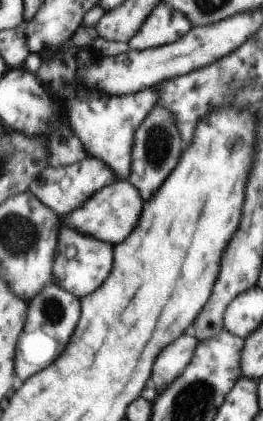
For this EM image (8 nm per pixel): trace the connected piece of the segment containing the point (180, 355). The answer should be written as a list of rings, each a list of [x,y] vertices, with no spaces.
[[[186,334],[160,352],[152,370],[152,380],[156,384],[158,395],[184,373],[194,355],[197,342],[196,337]]]

